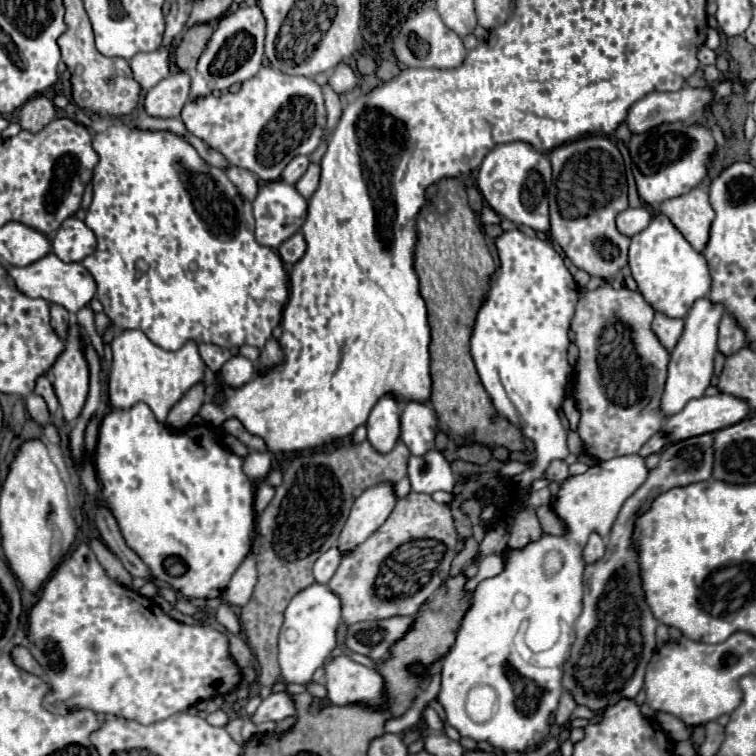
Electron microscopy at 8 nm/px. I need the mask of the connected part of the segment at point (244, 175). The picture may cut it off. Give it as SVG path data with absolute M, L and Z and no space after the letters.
M229 167L227 169L227 177L231 179L231 183L237 187L237 191L247 199L247 201L253 201L257 197L257 189L259 189L259 183L257 183L257 177L247 171L247 169L239 169L239 167Z

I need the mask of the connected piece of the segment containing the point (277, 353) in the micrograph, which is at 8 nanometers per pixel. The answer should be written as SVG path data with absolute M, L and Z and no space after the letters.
M271 337L271 339L265 343L265 347L263 347L261 357L259 357L259 361L255 363L255 369L257 369L257 371L263 371L263 369L267 369L267 367L271 367L271 365L277 365L277 363L281 363L281 347L279 347L279 343Z

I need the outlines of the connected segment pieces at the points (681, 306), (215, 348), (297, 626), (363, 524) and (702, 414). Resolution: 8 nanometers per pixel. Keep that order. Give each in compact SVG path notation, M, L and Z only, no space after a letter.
M655 213L649 227L631 237L629 267L643 299L655 311L675 319L687 317L693 303L705 297L711 287L711 275L705 257L697 253L661 213Z
M199 343L199 355L203 357L205 365L217 373L220 372L221 365L231 357L231 351L213 343Z
M313 583L303 593L295 595L285 611L285 623L279 635L279 667L283 683L305 685L311 681L317 667L325 663L331 651L337 647L335 633L341 623L339 597L331 593L325 585Z
M383 483L367 489L353 503L351 515L337 539L337 549L341 555L351 553L359 543L373 535L389 517L395 507L395 493L391 483Z
M717 393L713 397L701 397L689 401L679 413L665 421L663 431L671 441L683 441L695 435L713 433L727 425L735 425L749 415L751 407L745 399Z

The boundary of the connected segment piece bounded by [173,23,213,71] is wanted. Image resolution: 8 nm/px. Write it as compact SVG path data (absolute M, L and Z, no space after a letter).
M199 23L199 25L189 27L183 33L183 39L181 39L181 43L177 45L177 49L173 53L175 63L177 63L179 69L191 71L197 65L197 59L199 59L199 55L203 53L203 49L207 45L207 37L211 37L211 29L213 27L209 23Z

